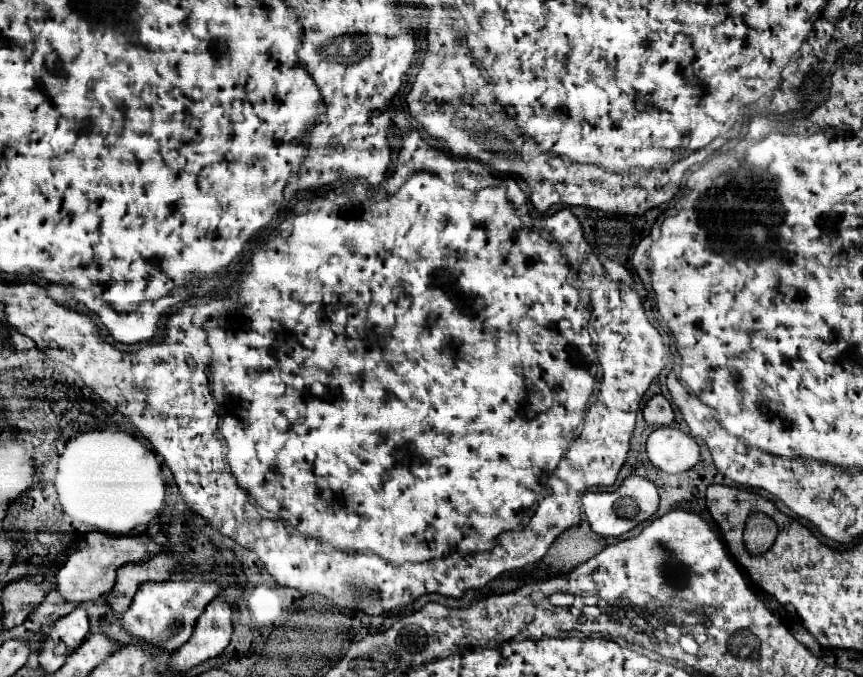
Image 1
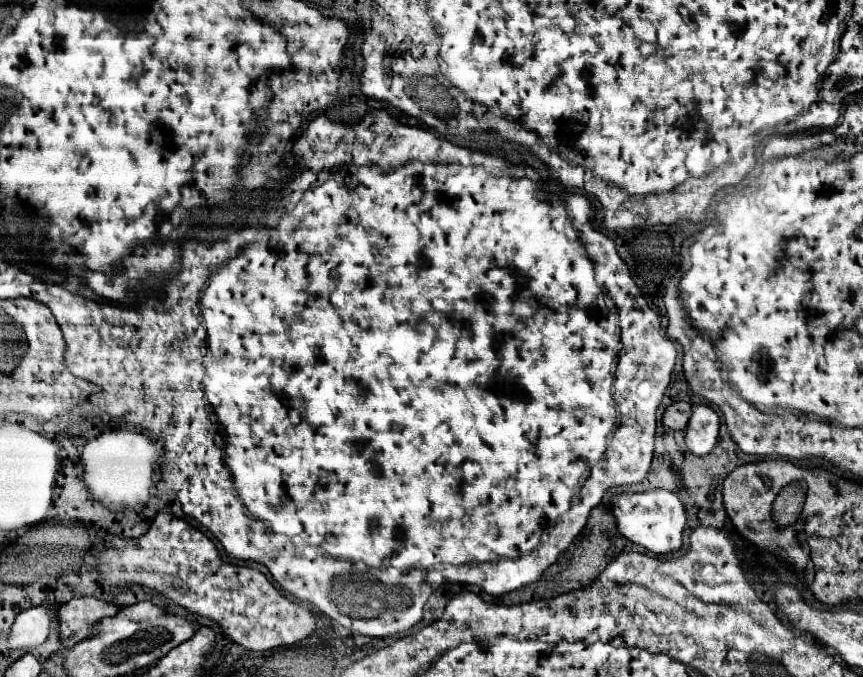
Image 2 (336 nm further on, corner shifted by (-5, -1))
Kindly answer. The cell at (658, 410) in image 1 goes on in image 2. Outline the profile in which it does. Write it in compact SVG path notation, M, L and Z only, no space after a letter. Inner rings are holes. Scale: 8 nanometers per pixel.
M679 401L679 403L673 403L665 411L663 425L669 427L669 429L683 429L683 427L687 427L689 417L691 417L691 405L685 403L685 401Z

